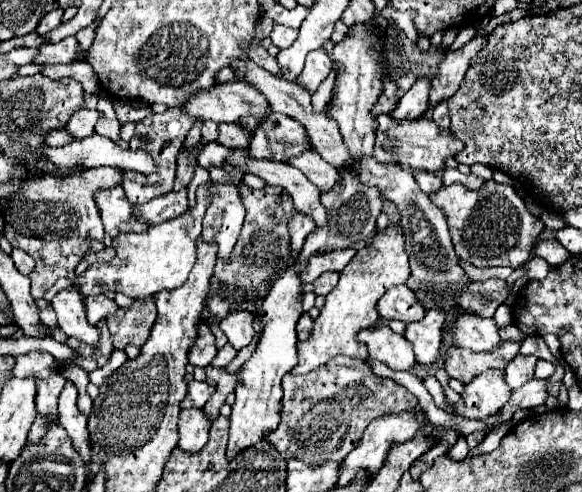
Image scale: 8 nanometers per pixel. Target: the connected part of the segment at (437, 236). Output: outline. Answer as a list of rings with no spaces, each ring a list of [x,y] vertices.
[[[364,158],[364,162],[358,164],[358,176],[364,184],[380,188],[382,196],[398,206],[402,222],[400,226],[406,236],[406,254],[410,258],[412,278],[424,284],[432,284],[436,290],[446,288],[446,284],[462,284],[466,280],[466,272],[454,252],[444,212],[430,200],[426,192],[420,190],[412,172],[404,170],[400,164],[380,164],[376,162],[376,158]]]

